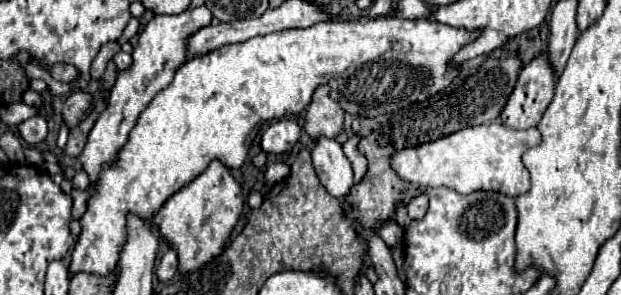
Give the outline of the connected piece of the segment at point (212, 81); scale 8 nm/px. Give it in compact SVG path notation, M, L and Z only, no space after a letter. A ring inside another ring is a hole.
M393 16L365 22L319 22L309 28L293 28L255 36L247 42L227 44L207 52L205 56L195 56L175 72L173 82L161 90L141 112L137 126L131 130L129 142L119 152L119 162L115 166L103 168L87 204L87 212L81 218L83 232L77 238L73 250L69 266L71 274L109 274L117 266L119 252L125 242L127 212L135 212L143 220L151 220L151 216L165 204L165 200L195 180L213 158L221 160L227 168L239 168L247 158L251 130L267 120L301 112L309 104L317 86L329 84L331 98L335 98L341 108L353 116L379 116L395 112L407 104L421 102L443 90L457 74L455 68L447 74L451 56L461 46L469 44L477 34L479 32L451 28L433 20L405 20Z

